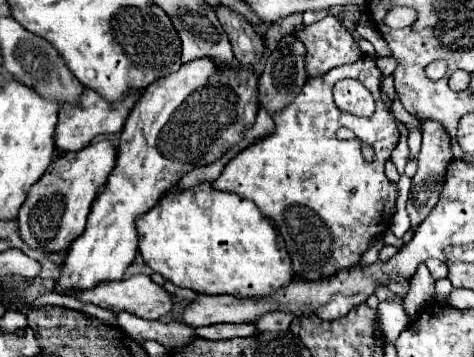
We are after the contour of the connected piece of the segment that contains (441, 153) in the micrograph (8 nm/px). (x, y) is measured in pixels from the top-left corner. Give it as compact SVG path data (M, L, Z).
M420 120L422 126L422 148L418 152L418 170L412 178L412 190L408 196L408 214L412 218L412 228L418 228L422 224L422 220L430 214L430 210L436 206L440 190L444 188L446 182L446 170L450 166L452 158L452 146L450 146L450 136L448 132L444 132L444 126L440 126L440 122L432 122L432 120Z

